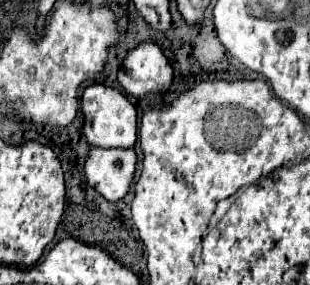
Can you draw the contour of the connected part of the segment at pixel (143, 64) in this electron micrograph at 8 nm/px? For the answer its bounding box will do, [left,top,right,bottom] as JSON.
[117,41,173,99]

